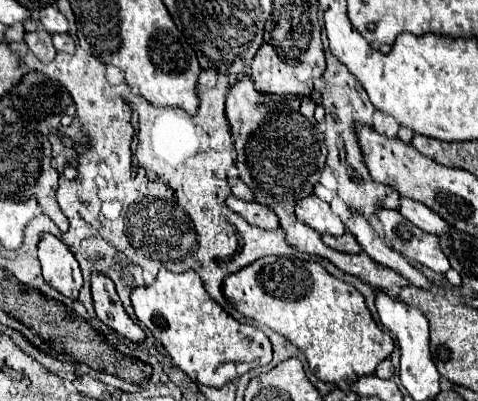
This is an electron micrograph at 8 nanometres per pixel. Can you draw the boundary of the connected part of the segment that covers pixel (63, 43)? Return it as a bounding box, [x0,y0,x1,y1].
[52,34,74,54]

